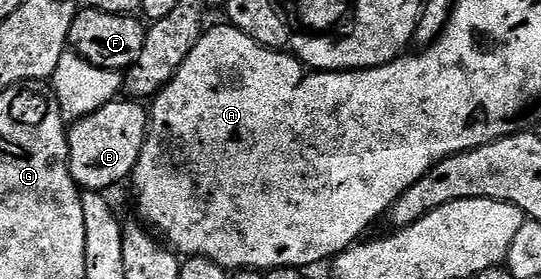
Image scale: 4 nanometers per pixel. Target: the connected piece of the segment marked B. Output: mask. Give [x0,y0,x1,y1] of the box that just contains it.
[67,100,149,192]

